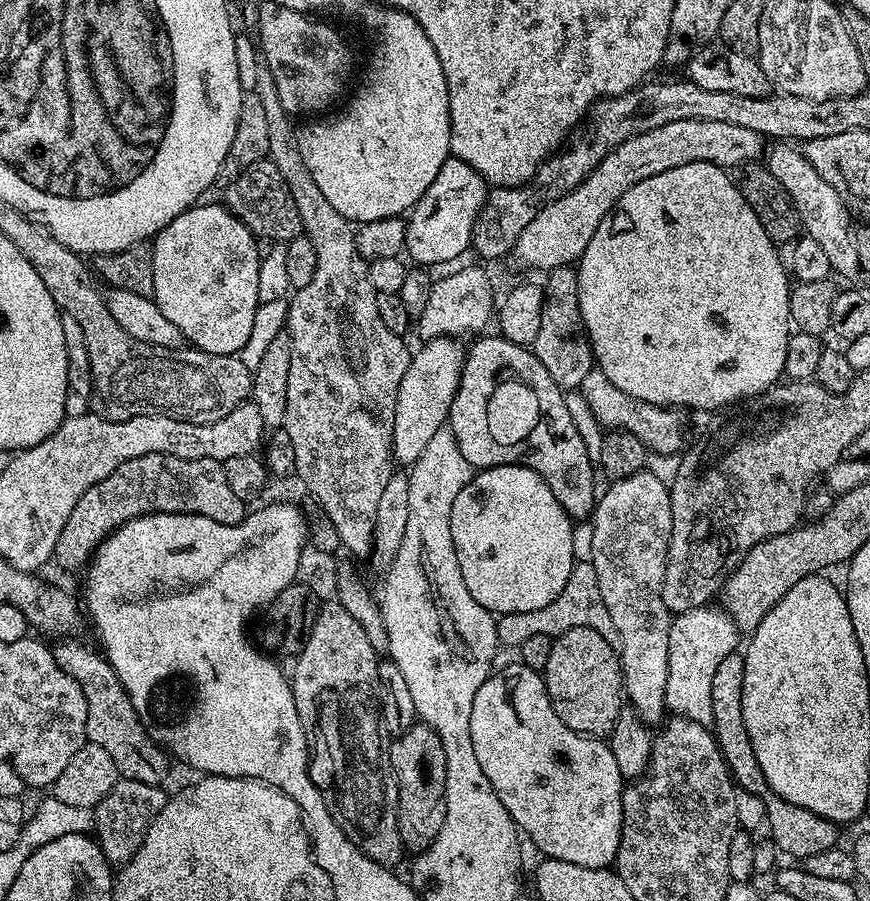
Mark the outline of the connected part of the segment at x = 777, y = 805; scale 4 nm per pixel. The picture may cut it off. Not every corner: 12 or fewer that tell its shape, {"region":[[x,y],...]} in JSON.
{"region":[[745,655],[722,658],[712,732],[734,782],[761,800],[786,854],[810,858],[841,829],[766,782],[742,717]]}

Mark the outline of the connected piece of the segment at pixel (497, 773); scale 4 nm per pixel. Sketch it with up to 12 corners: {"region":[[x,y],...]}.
{"region":[[541,673],[478,686],[470,742],[545,857],[615,865],[624,775]]}

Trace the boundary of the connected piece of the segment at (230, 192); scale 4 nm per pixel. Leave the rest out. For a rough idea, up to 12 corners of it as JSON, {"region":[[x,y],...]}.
{"region":[[262,159],[227,185],[222,202],[257,239],[303,231],[281,171]]}

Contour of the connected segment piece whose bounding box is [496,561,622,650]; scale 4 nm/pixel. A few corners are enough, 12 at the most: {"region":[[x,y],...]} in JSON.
{"region":[[592,562],[575,563],[562,594],[496,622],[501,645],[586,626],[619,650]]}

